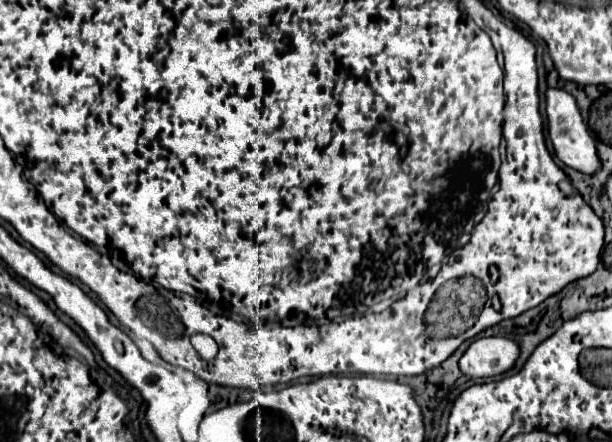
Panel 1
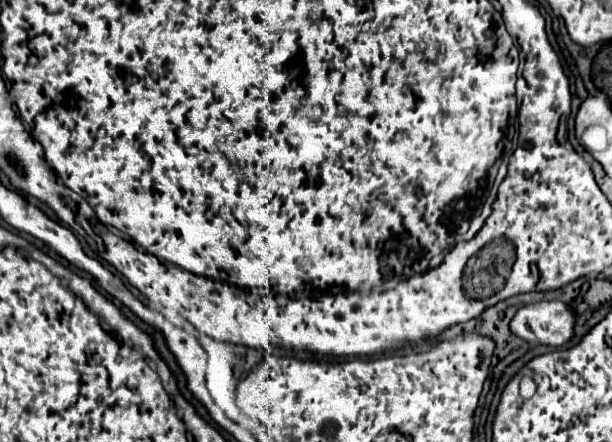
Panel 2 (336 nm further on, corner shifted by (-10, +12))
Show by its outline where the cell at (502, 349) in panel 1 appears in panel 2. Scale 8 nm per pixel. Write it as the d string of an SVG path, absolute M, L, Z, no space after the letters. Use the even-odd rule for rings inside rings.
M553 300L519 308L509 330L529 344L561 346L573 336L573 322L575 318L569 306Z

